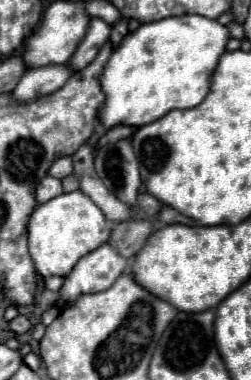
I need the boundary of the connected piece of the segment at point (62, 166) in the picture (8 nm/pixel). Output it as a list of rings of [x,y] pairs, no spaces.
[[[60,157],[60,159],[56,159],[54,165],[50,167],[48,175],[58,177],[58,179],[64,179],[66,175],[72,173],[72,169],[74,169],[74,165],[72,165],[72,157]]]

